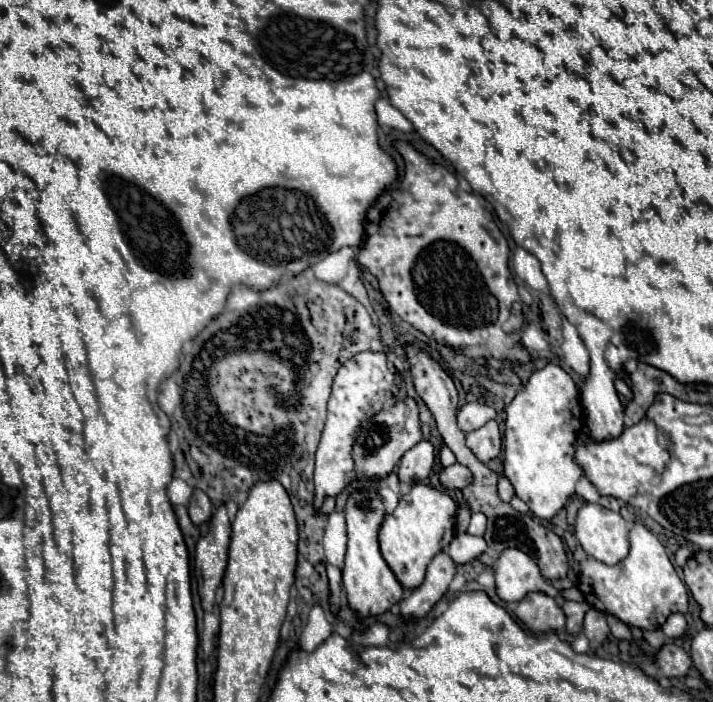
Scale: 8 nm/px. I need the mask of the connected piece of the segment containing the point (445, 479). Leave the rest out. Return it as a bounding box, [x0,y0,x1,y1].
[440,462,472,490]

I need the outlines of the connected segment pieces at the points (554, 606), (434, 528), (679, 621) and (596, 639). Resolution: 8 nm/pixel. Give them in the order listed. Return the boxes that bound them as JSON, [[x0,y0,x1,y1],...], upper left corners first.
[[514,592,566,632],[380,482,456,588],[662,614,686,638],[584,608,610,650]]

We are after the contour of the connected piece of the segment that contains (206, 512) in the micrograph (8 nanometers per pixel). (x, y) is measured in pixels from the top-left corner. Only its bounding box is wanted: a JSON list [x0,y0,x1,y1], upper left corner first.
[188,488,212,526]

